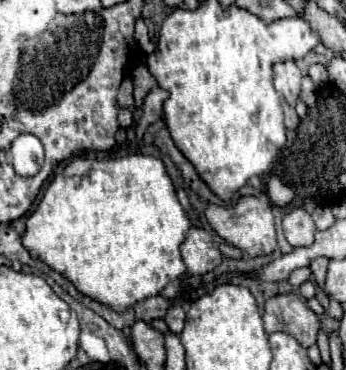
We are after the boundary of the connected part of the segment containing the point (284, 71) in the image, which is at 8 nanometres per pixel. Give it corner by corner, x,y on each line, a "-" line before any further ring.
288,60
288,62
274,66
274,88
290,106
294,106
298,100
300,80
302,80
302,72
294,64
294,60

